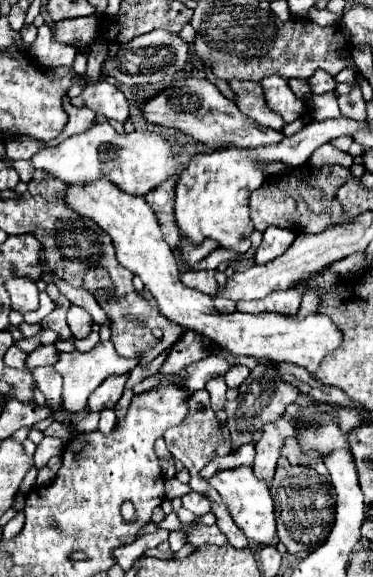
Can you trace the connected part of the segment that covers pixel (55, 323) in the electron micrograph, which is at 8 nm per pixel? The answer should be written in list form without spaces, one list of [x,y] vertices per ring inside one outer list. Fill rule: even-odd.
[[[48,283],[46,293],[52,297],[52,301],[58,303],[58,307],[56,307],[56,311],[52,311],[52,315],[46,317],[40,325],[42,325],[44,329],[52,329],[52,331],[56,331],[56,333],[60,335],[58,339],[60,339],[60,341],[66,341],[66,339],[72,337],[72,331],[68,329],[66,319],[64,319],[68,307],[70,307],[70,301],[68,301],[68,299],[66,299],[58,289],[56,289],[56,285],[52,285],[52,283]]]

